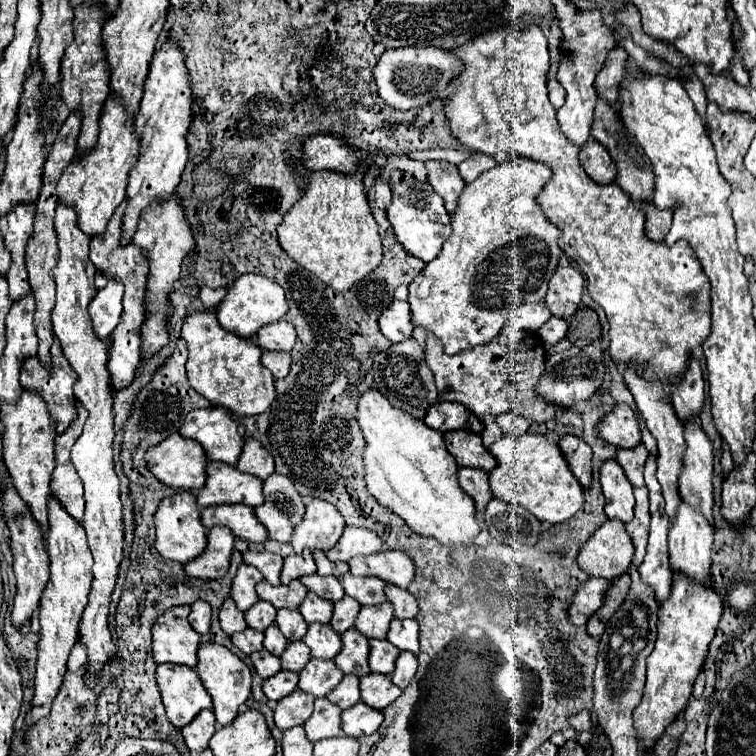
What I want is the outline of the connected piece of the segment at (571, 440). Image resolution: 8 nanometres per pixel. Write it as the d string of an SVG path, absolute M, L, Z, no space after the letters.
M575 435L561 437L559 447L573 475L579 479L583 487L589 487L591 485L591 447Z

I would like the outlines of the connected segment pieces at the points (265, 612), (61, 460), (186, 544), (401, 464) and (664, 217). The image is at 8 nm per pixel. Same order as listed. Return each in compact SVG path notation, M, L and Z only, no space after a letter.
M257 601L245 611L245 621L255 631L265 631L275 621L275 607L265 601Z
M77 401L77 419L65 429L65 433L55 437L55 469L53 469L53 481L51 491L61 501L65 511L69 511L71 517L77 521L83 519L83 489L81 479L71 463L71 447L75 445L77 437L81 435L83 423L85 423L87 411L83 409L81 401Z
M179 491L175 495L165 497L159 503L153 515L153 521L155 521L155 545L153 547L159 551L161 557L169 561L177 561L177 563L187 563L203 553L207 545L207 527L201 525L199 507L197 507L193 493Z
M367 389L359 397L357 423L367 443L363 453L365 483L377 503L399 515L409 525L409 529L421 537L433 537L435 541L441 541L441 545L453 547L473 545L475 537L481 533L481 523L477 521L473 499L457 483L457 465L445 449L443 435L435 429L429 429L421 419L409 417L409 413L405 413L403 409L395 409L395 405L391 405L377 389Z
M645 203L643 211L645 211L645 219L647 219L645 221L645 235L649 239L663 241L671 229L671 211L669 209L661 211L651 203Z

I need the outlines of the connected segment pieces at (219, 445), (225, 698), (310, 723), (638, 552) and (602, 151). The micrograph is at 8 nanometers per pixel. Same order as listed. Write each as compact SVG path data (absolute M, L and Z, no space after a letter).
M211 407L209 411L195 409L187 413L179 435L201 443L209 461L223 461L227 465L235 465L243 449L239 423L221 407Z
M207 641L207 643L199 645L195 671L201 677L207 693L213 699L213 713L215 713L217 723L229 725L233 721L233 717L239 713L239 707L247 701L247 697L251 693L251 671L249 671L249 667L237 655L233 655L227 647Z
M315 699L315 709L307 719L307 723L303 725L309 741L315 743L319 739L339 737L341 735L339 715L341 709L337 705L331 705L327 699Z
M635 489L635 517L633 521L629 521L627 533L633 539L635 545L635 555L633 555L633 567L639 567L645 551L647 551L647 537L649 537L649 499L647 499L647 489Z
M597 141L587 143L585 147L581 147L579 159L581 159L583 169L587 171L587 175L589 175L595 183L605 185L605 183L613 183L613 181L615 181L617 165L613 165L613 159L609 157L605 145L601 145L601 143L597 143Z

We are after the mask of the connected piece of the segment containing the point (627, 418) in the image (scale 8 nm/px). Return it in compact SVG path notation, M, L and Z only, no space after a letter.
M617 403L615 409L601 421L599 435L617 447L633 447L641 443L641 427L635 409L627 403Z

